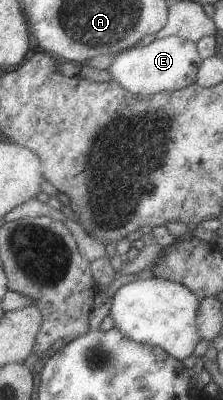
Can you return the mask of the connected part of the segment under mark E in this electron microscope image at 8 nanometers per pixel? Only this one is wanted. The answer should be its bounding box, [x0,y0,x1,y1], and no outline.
[106,36,201,95]

